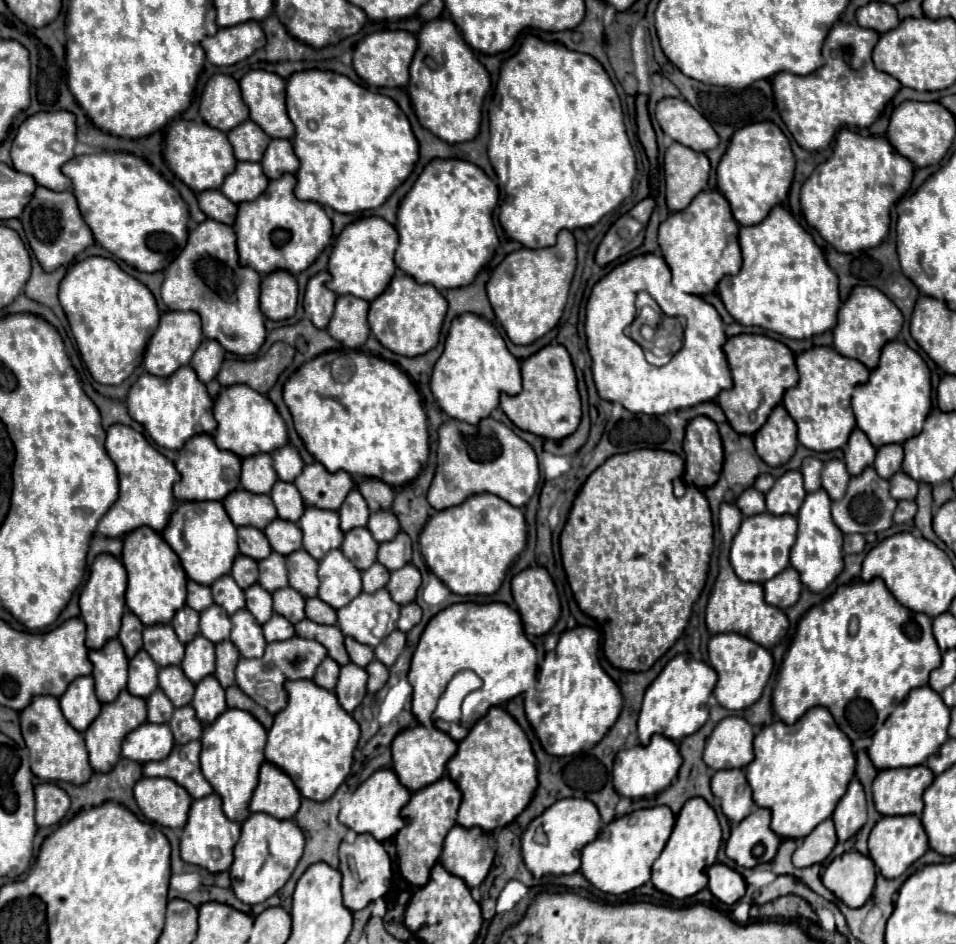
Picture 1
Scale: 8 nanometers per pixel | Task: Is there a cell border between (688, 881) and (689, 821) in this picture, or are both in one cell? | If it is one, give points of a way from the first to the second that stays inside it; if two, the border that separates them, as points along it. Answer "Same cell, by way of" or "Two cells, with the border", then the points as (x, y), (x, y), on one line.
Same cell, by way of (681, 850)

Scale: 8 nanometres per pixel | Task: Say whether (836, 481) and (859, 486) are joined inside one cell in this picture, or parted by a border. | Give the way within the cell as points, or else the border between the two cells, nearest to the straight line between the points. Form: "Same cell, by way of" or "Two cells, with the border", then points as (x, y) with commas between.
Two cells, with the border (833, 501), (837, 501), (843, 498), (843, 496), (845, 495), (845, 490), (847, 490), (848, 483), (850, 482), (851, 476)

